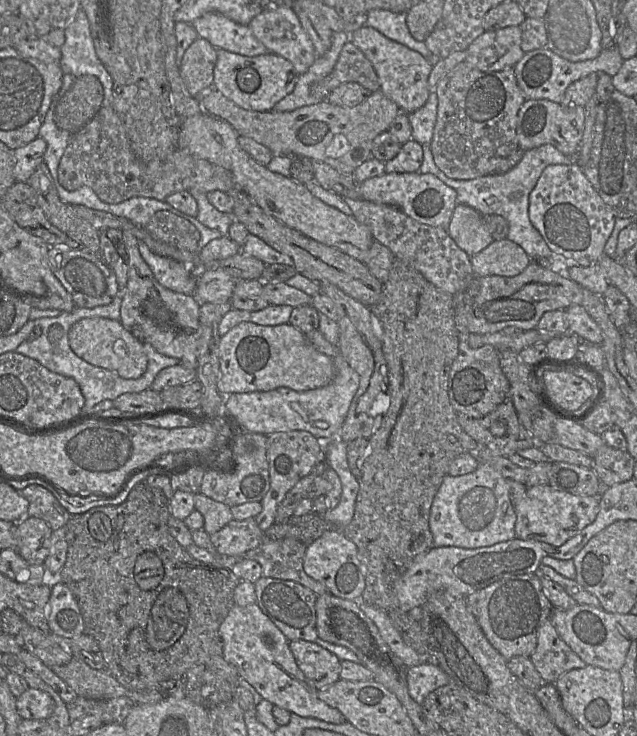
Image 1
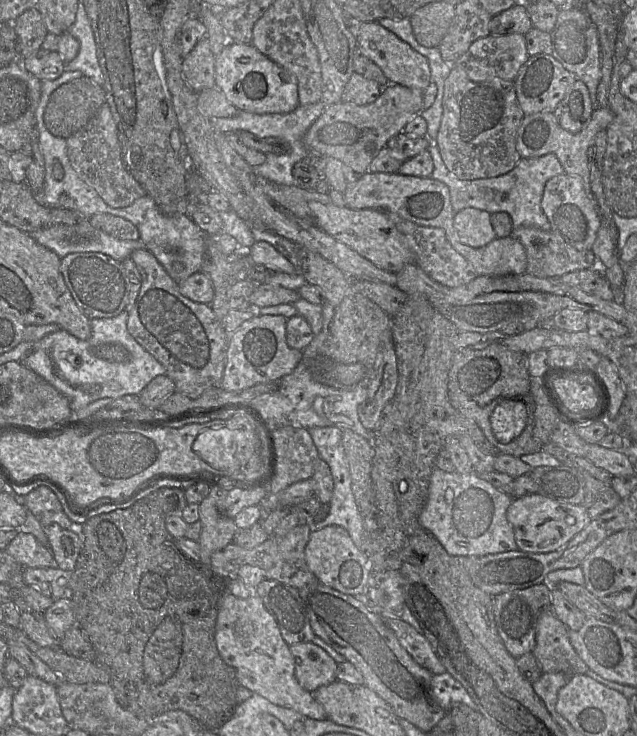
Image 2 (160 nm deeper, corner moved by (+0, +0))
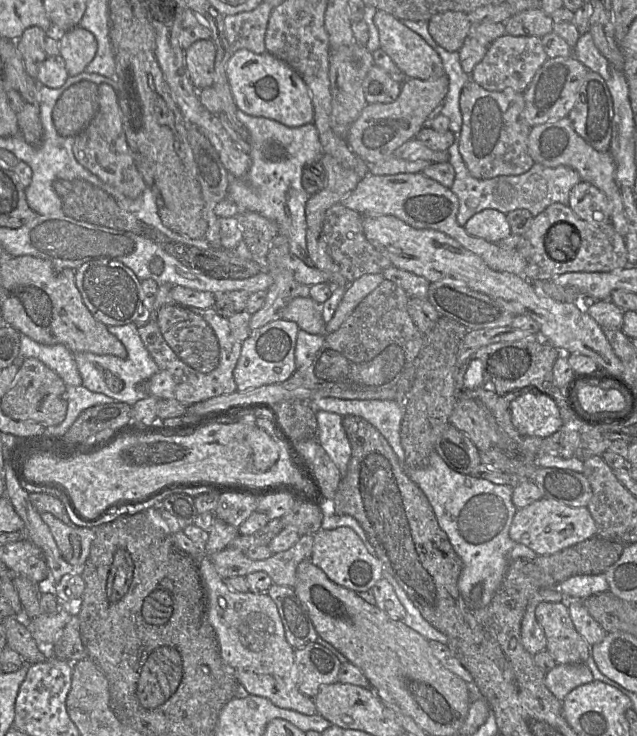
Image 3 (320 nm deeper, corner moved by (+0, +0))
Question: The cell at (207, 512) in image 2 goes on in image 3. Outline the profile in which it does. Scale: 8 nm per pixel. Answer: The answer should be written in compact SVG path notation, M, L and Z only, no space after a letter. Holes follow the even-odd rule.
M214 515L208 534L203 556L199 557L207 593L208 621L216 633L222 660L235 672L238 683L249 694L267 698L279 708L305 715L316 714L314 699L301 693L297 687L295 649L286 640L275 602L267 592L237 592L230 589L213 565L212 555L228 547L239 535L238 528Z

